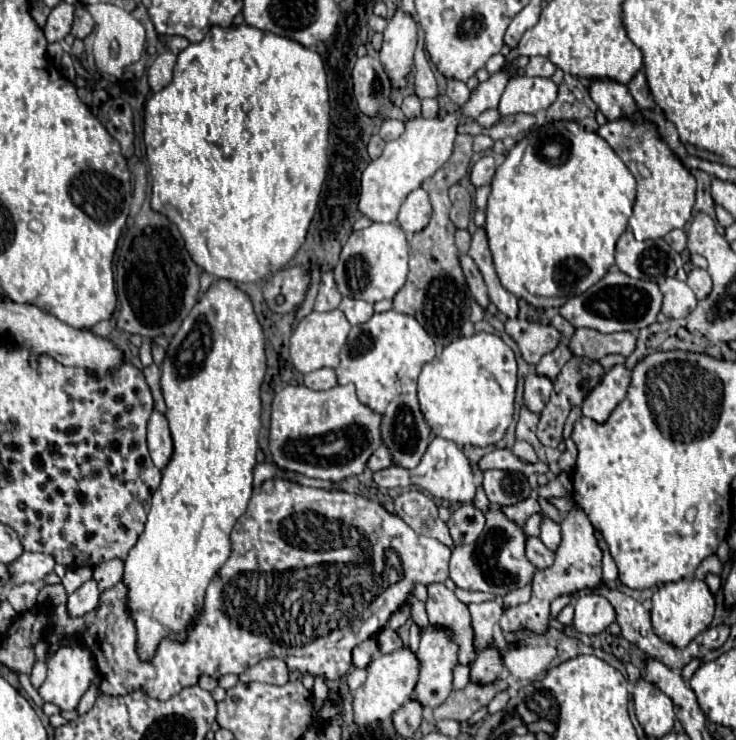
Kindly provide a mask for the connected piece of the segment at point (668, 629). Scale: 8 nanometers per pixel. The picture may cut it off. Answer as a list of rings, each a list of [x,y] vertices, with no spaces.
[[[683,578],[677,582],[663,584],[655,594],[653,594],[653,608],[651,608],[651,624],[655,634],[675,646],[675,648],[685,648],[697,634],[701,634],[713,620],[715,612],[715,598],[705,584],[705,580],[697,578]]]

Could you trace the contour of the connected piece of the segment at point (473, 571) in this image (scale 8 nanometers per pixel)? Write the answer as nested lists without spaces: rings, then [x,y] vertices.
[[[489,506],[485,512],[485,530],[469,546],[455,546],[451,554],[449,574],[451,580],[465,590],[481,590],[493,596],[505,596],[513,590],[527,586],[533,580],[535,566],[525,556],[525,532],[523,526],[509,520],[499,506]]]

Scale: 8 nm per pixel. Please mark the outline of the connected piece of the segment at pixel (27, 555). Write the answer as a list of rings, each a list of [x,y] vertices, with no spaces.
[[[23,552],[17,560],[7,564],[9,570],[9,584],[17,586],[23,582],[37,584],[45,578],[45,574],[53,572],[55,560],[45,554],[33,554],[33,552]]]

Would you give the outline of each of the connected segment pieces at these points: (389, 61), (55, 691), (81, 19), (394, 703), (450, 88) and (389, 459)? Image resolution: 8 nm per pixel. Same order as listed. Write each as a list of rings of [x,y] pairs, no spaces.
[[[397,8],[383,36],[385,40],[379,51],[383,66],[395,86],[405,86],[405,76],[413,64],[417,46],[417,22],[411,14]]]
[[[81,644],[59,648],[47,668],[47,680],[39,688],[41,698],[61,710],[75,710],[97,674],[93,652]]]
[[[77,6],[77,8],[75,8],[75,22],[73,22],[71,34],[73,34],[75,38],[85,38],[85,36],[93,30],[93,26],[95,26],[95,22],[93,22],[91,14],[89,14],[83,6]]]
[[[405,646],[395,652],[381,654],[381,656],[373,658],[369,664],[369,670],[367,670],[367,680],[353,694],[355,722],[357,724],[371,724],[377,720],[391,718],[391,714],[413,696],[417,680],[419,680],[419,660],[411,648]]]
[[[449,80],[449,82],[447,82],[447,96],[449,96],[457,106],[463,106],[463,104],[469,100],[471,92],[469,92],[469,88],[465,86],[465,82]]]
[[[383,444],[383,446],[369,458],[367,466],[369,466],[373,472],[383,470],[383,468],[391,468],[391,466],[393,466],[393,456],[391,456],[389,448]]]

